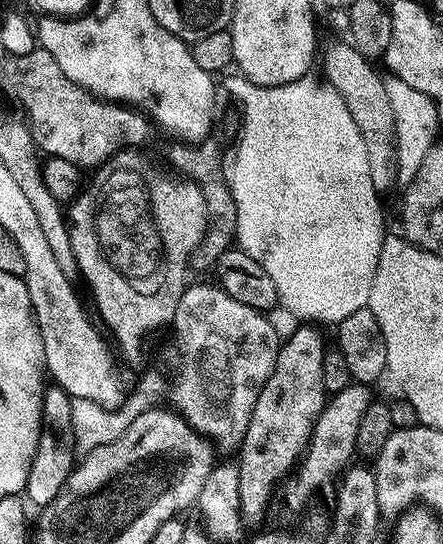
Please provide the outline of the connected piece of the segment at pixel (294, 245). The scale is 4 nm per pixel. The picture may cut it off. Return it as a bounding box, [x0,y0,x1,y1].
[223,75,387,323]

